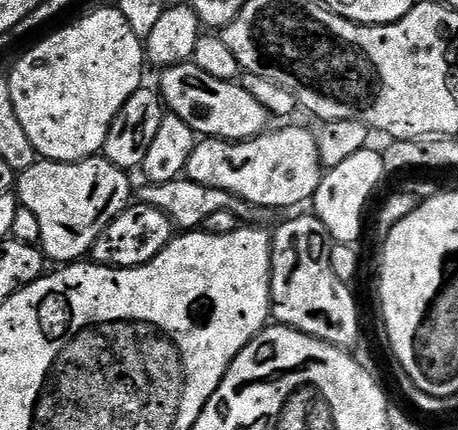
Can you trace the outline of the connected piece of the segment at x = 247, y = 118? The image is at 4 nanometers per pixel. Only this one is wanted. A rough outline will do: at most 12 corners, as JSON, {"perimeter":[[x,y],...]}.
{"perimeter":[[191,62],[165,68],[167,111],[201,137],[249,140],[268,111]]}

